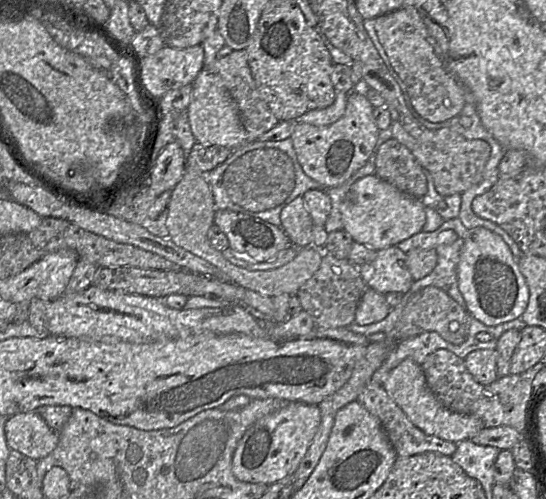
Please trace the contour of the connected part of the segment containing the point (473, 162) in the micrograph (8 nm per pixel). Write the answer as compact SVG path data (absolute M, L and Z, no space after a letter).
M392 121L390 129L392 138L407 147L431 176L441 196L462 194L482 180L484 166L490 155L490 146L485 141L468 140L447 126L441 129L425 128L419 137L410 135L399 121Z

